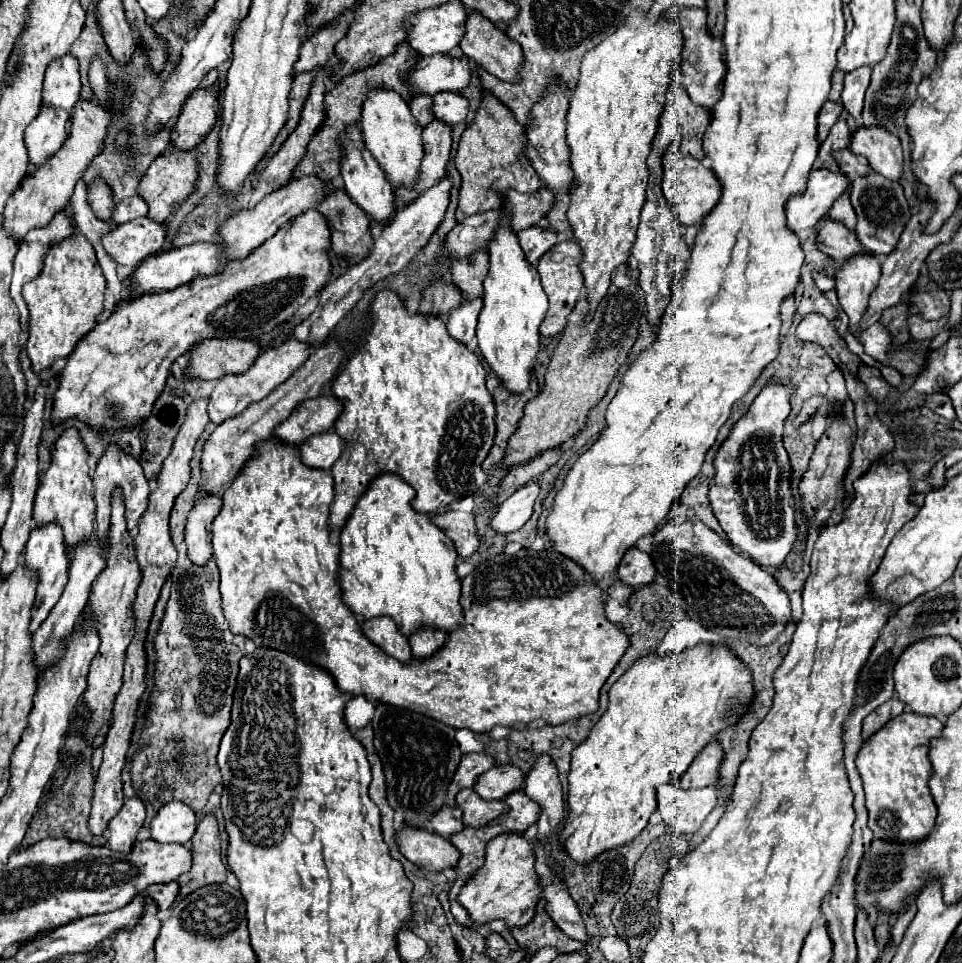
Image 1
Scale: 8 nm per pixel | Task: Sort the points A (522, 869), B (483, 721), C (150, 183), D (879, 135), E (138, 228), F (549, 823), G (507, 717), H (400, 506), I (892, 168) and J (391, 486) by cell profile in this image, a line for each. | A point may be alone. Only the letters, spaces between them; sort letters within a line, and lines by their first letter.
A
B G
C
D I
E
F
H J

